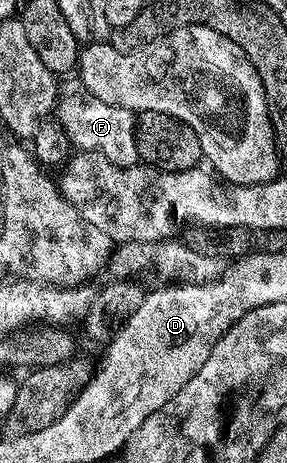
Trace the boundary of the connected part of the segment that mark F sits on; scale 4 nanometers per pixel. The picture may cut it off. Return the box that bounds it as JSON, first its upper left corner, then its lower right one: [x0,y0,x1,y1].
[56,89,140,166]

